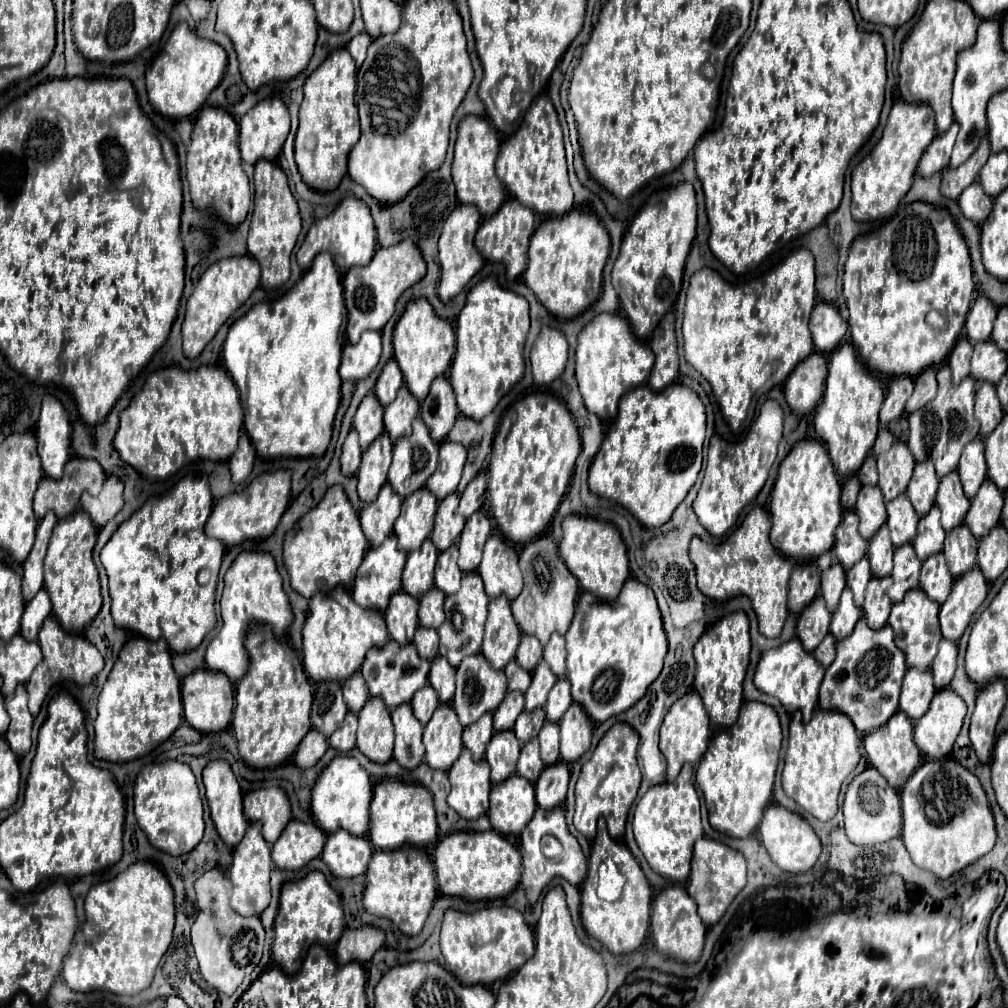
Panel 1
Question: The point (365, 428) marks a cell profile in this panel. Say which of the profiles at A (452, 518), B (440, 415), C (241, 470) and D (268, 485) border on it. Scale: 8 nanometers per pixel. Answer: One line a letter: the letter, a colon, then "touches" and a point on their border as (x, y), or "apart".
A: apart
B: apart
C: apart
D: apart

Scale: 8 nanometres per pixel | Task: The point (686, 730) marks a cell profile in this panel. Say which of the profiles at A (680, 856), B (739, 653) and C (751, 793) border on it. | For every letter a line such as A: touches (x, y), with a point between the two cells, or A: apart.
A: touches (679, 771)
B: touches (704, 707)
C: touches (706, 749)

